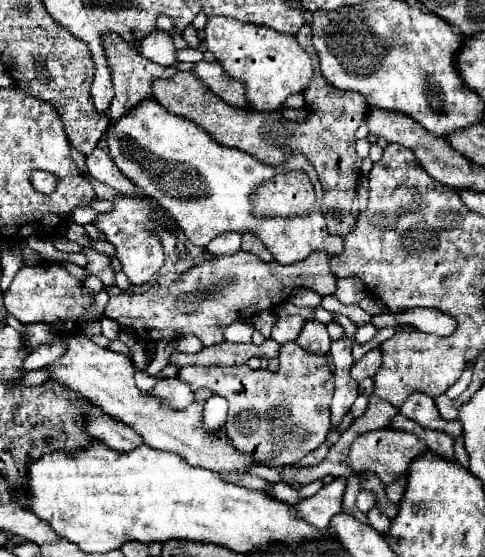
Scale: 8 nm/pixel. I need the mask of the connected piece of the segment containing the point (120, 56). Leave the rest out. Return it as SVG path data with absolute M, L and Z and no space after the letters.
M109 34L109 38L103 40L103 46L107 52L107 60L111 64L111 70L113 70L113 84L115 84L115 98L109 108L111 124L115 124L115 120L119 120L119 116L125 116L131 108L135 108L135 104L139 104L147 98L153 98L153 80L165 80L179 72L177 68L157 66L151 60L139 56L139 52L135 48L131 48L127 42L123 42L115 34Z

